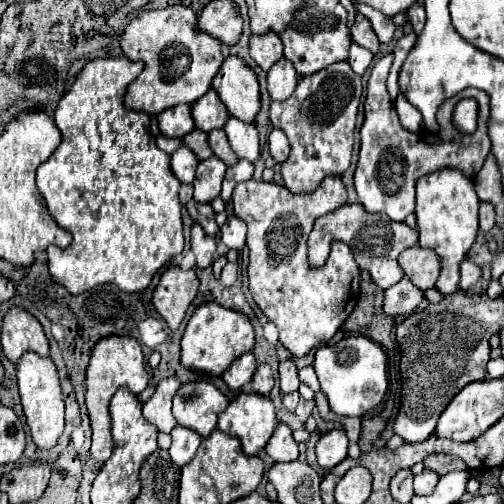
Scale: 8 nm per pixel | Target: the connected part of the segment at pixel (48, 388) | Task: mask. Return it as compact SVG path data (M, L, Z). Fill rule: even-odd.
M28 352L22 356L20 364L16 366L18 372L18 390L22 398L22 408L26 422L30 426L30 434L38 450L46 452L56 446L62 430L64 430L64 400L62 400L62 388L58 382L56 366L50 358L40 358L34 352Z

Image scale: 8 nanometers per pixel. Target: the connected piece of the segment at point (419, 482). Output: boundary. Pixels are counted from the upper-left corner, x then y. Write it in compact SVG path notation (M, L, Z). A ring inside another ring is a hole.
M424 470L422 474L414 476L414 492L416 492L416 494L422 494L422 496L428 496L428 494L434 492L438 480L440 480L440 476L438 476L436 472Z

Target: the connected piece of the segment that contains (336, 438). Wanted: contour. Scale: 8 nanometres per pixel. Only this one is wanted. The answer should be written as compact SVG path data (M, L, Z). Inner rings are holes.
M336 428L336 430L322 434L318 444L316 444L316 456L318 456L318 464L324 470L330 470L336 464L340 464L348 456L348 436L346 436L346 432Z

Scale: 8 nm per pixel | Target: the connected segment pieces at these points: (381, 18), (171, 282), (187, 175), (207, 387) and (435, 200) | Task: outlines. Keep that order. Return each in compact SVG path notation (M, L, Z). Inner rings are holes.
M354 4L354 8L356 8L358 14L364 14L372 22L372 28L374 28L380 42L390 42L392 40L394 30L396 30L392 18L384 16L382 12L376 12L374 8L368 8L366 4Z
M170 266L162 274L154 290L152 304L172 332L178 330L196 292L198 292L198 278L194 270L182 270L180 266Z
M182 146L182 148L176 150L170 158L172 158L172 160L170 160L170 166L172 166L174 176L176 176L182 184L192 184L192 182L194 182L194 174L196 174L196 166L198 166L198 160L196 160L194 152L188 150L186 146Z
M188 382L178 388L172 414L180 426L192 428L202 438L208 438L216 428L218 414L226 406L228 398L210 382Z
M440 170L422 176L416 184L416 218L420 232L420 246L432 248L442 258L442 272L436 288L442 294L456 294L460 290L460 262L466 258L478 234L478 196L474 182L460 170Z

